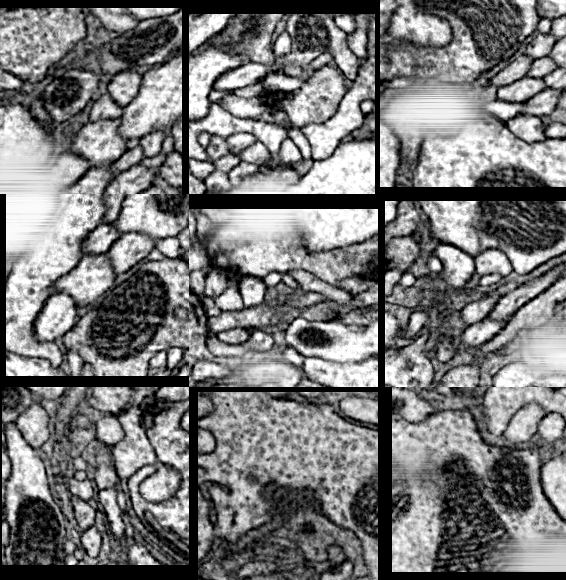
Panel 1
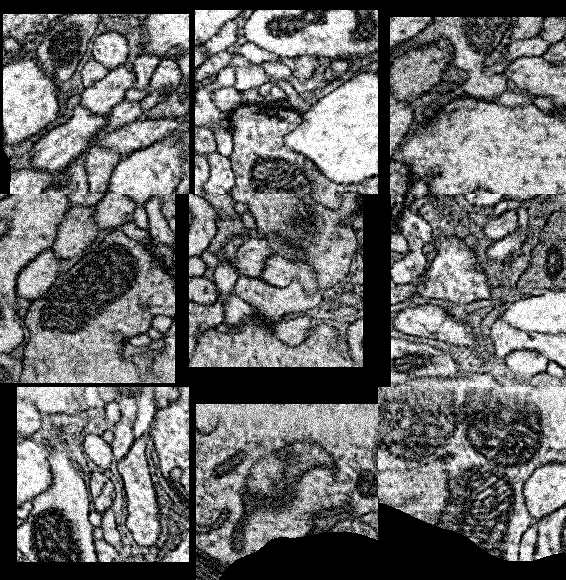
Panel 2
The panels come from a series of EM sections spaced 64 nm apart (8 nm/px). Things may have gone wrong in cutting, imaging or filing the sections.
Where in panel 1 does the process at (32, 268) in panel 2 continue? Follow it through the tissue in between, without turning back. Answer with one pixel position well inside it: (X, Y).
(58, 316)

